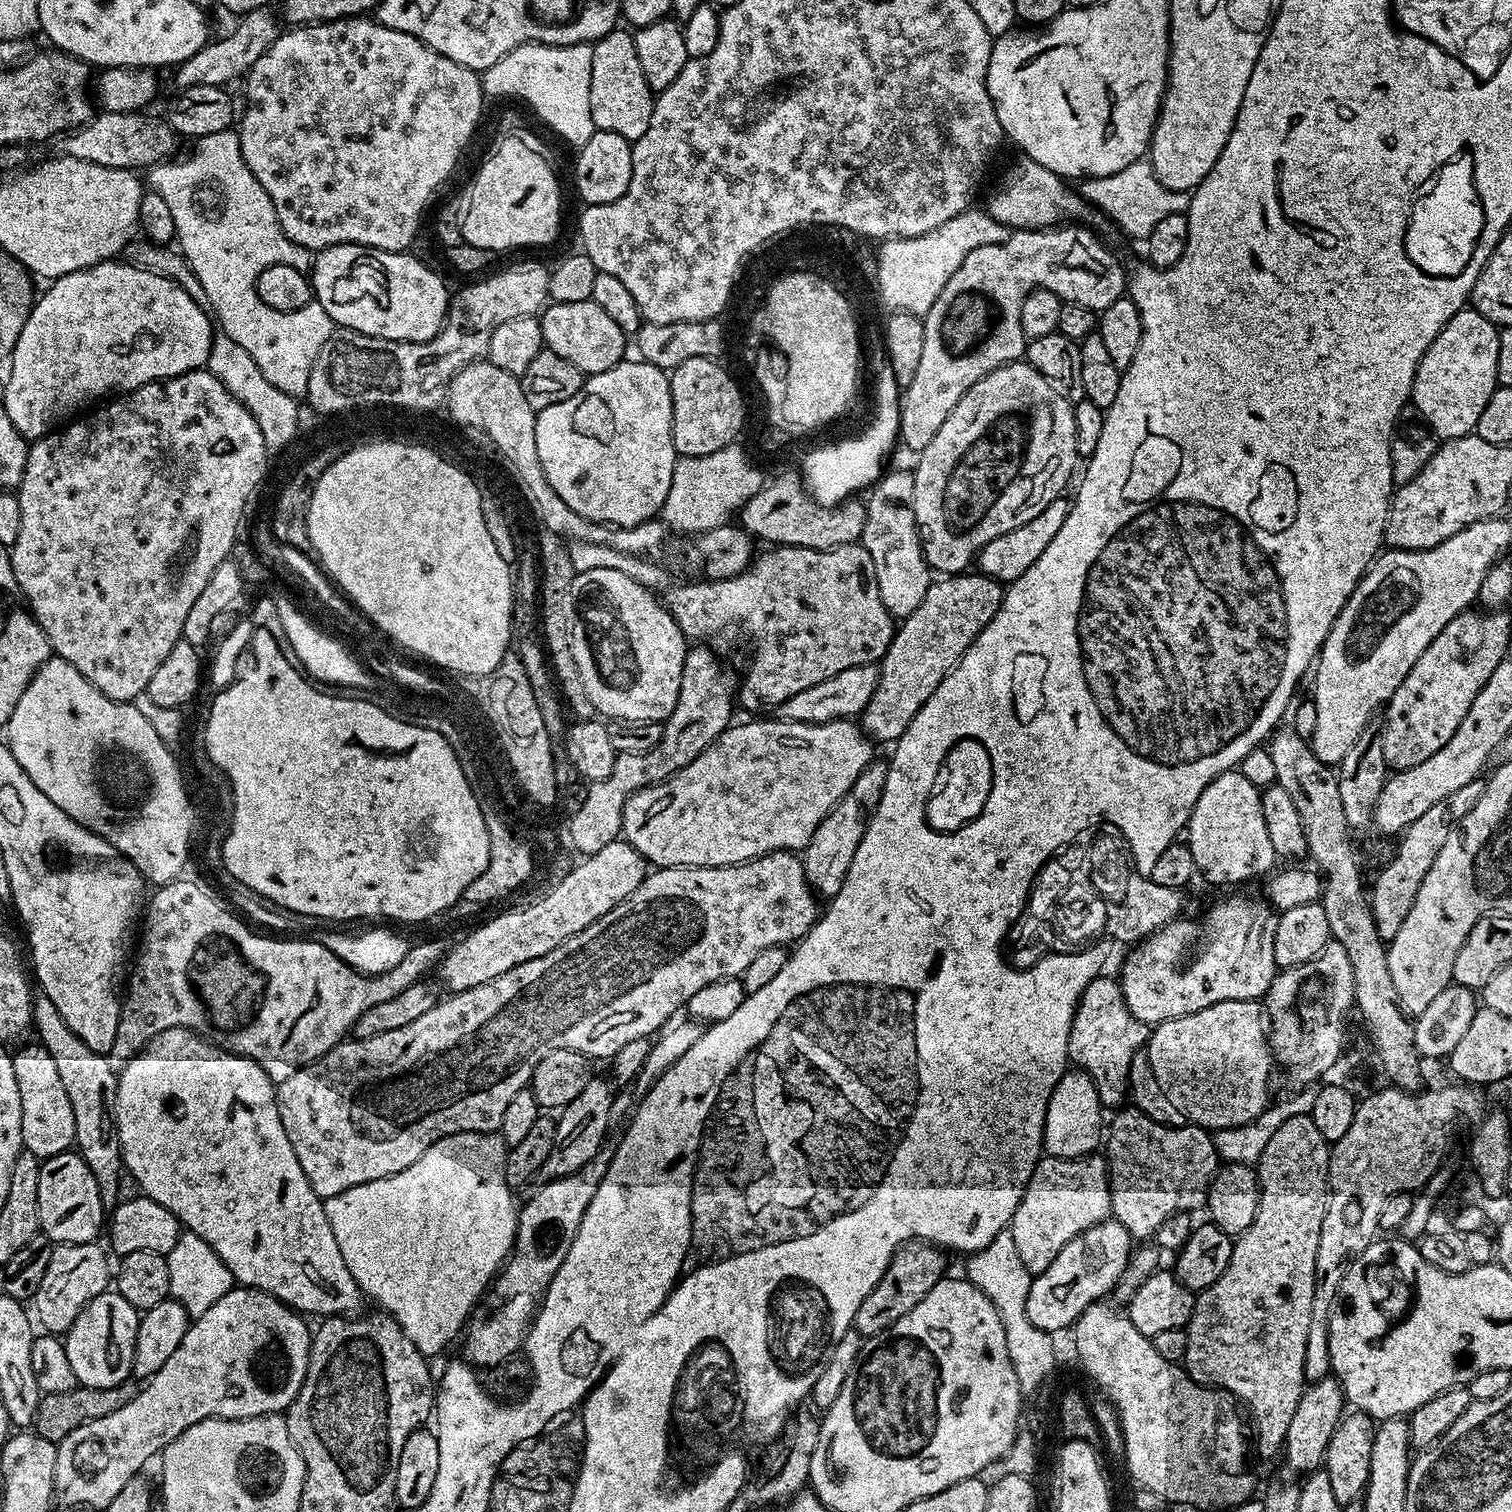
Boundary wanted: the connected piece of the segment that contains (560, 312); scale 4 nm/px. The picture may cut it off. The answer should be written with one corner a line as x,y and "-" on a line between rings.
592,299
549,303
539,313
538,319
542,326
544,348
558,354
558,358
566,358
566,362
574,362
574,366
578,366
578,370
588,376
610,370
625,359
626,333
618,330
618,325

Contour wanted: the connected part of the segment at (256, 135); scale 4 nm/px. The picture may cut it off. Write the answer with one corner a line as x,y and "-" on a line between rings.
349,18
330,20
326,24
306,24
292,26
281,31
280,37
254,62
249,70
248,105
244,108
244,117
239,117
238,131
242,158
250,166
250,174
262,182
262,190
270,194
278,222
286,234
298,246
319,250
335,244
361,244
367,248
377,248
383,252
403,252
411,249
412,239
420,228
420,215
424,207
432,200
432,195
440,188
440,183
451,174
464,152
464,147
472,140
476,127
480,124
480,115
484,112
486,93
481,77
458,62
450,62
418,38
402,30
390,30
382,26
375,18

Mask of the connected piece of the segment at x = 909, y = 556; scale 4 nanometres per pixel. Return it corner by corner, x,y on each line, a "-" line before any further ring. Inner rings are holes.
885,471
867,493
866,526
860,540
874,558
874,574
878,582
878,594
882,594
882,606
893,618
914,614
930,590
934,573
924,560
920,545
918,522
914,518
914,478
912,472

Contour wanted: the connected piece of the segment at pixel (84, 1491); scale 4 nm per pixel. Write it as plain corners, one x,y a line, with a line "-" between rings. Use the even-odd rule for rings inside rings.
232,1286
229,1292
222,1293
217,1300
213,1299
209,1303
208,1309
199,1313
189,1323
182,1342
178,1342
178,1350
174,1350
174,1354
170,1354
170,1358
166,1358
166,1362
162,1362
162,1366
154,1375
147,1377
145,1384
148,1385
145,1388
141,1387
134,1399
126,1402
126,1406
122,1406
122,1410
114,1410
114,1414
106,1414
106,1418
94,1418
94,1422
86,1422
82,1426
78,1426
78,1430
70,1430
70,1434
66,1434
66,1438
62,1438
56,1445
56,1465
54,1466
54,1486
52,1487
55,1499
59,1503
61,1500
68,1508
84,1507
102,1510
106,1506
110,1506
110,1502
114,1502
114,1497
122,1491
122,1486
126,1486
126,1482
130,1482
138,1475
141,1471
140,1467
151,1456
159,1457
168,1444
174,1442
190,1426
203,1420
245,1420
246,1418
287,1413
294,1398
298,1398
298,1390
302,1390
302,1382
306,1378
306,1370
310,1362
313,1329
308,1328
307,1322
309,1323
295,1308
289,1308
278,1298
257,1288

